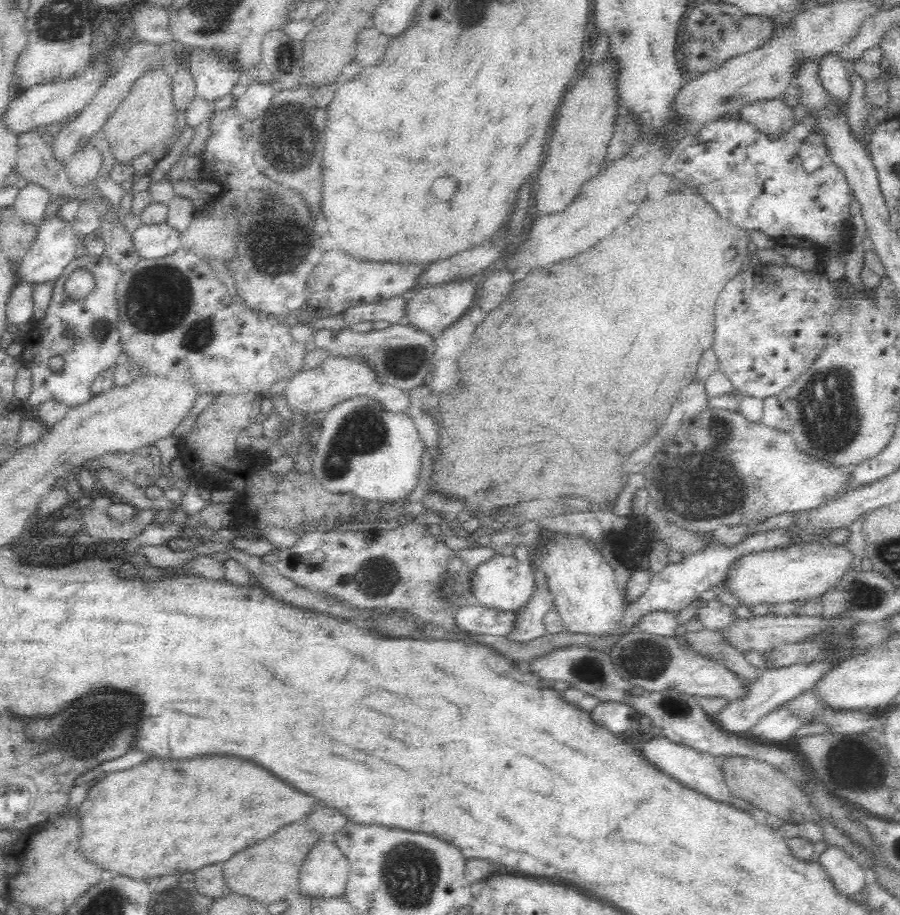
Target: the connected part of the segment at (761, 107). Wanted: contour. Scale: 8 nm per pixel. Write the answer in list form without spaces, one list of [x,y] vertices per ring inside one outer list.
[[[777,97],[742,104],[735,114],[736,118],[753,124],[760,132],[774,138],[796,123],[791,109],[782,98]]]

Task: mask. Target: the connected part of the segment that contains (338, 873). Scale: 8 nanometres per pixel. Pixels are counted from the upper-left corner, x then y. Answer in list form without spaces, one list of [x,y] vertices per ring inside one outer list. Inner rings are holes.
[[[325,838],[309,854],[300,870],[300,894],[310,898],[342,897],[350,874],[342,851]]]

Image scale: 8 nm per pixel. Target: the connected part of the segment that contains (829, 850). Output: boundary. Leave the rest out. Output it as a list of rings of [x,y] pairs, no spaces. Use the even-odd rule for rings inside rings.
[[[826,847],[822,854],[816,855],[816,862],[828,875],[836,893],[845,897],[856,897],[864,882],[871,877],[846,851],[838,847]]]

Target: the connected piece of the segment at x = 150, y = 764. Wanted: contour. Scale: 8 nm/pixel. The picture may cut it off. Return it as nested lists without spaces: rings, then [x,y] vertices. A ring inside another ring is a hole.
[[[234,754],[152,758],[128,770],[109,773],[97,784],[82,804],[82,812],[86,812],[82,848],[86,848],[102,868],[132,878],[151,879],[230,860],[242,848],[268,838],[294,820],[300,821],[300,818],[311,815],[320,802],[312,794],[300,792],[256,762]]]

